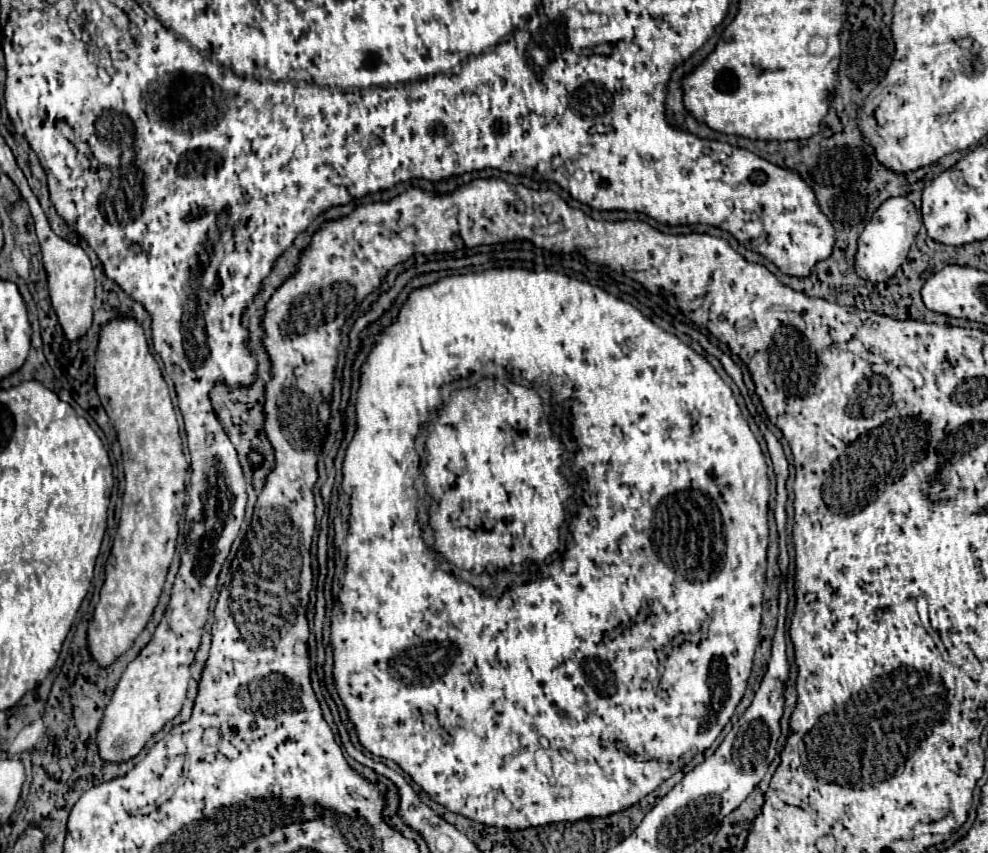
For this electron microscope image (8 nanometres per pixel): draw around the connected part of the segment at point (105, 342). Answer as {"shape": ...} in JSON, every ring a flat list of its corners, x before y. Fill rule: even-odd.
{"shape":[[114,318,110,320,100,336,100,344,96,350,94,366,95,390,102,400,102,406,116,428,118,442,122,448,122,466,126,474,126,488,124,488,124,502,122,502,122,516,118,534,114,538,114,546,110,558,106,562,106,580,100,590,100,602,94,610,94,618,88,626,88,650,98,666,108,668,112,666,142,634,148,626,154,608,158,604,168,566,176,552,176,538,178,538,178,520,184,514,186,502,186,458,182,454,182,442,178,436,178,422,170,402,168,386,162,378,160,366,148,350,144,332,136,320,128,318]]}

